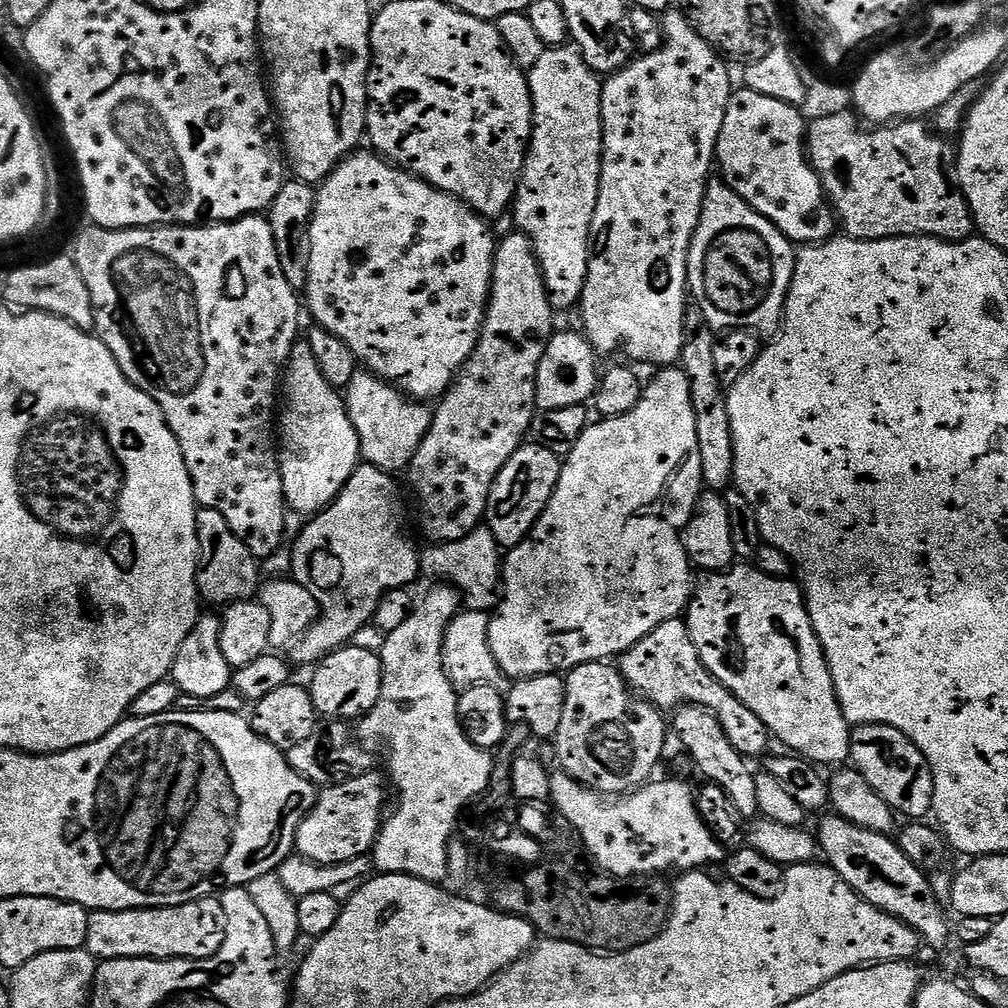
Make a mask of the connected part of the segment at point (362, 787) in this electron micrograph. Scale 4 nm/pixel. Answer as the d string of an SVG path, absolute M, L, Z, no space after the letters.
M373 770L341 784L321 787L316 803L298 826L295 851L309 862L322 865L346 863L359 856L367 857L380 833L382 817L386 812L384 803L390 800L389 785L378 772Z

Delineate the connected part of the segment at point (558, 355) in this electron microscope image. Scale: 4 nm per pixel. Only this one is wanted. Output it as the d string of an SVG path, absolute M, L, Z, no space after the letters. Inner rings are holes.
M557 331L546 346L546 354L542 354L542 362L536 375L537 409L566 410L566 406L587 405L595 397L598 383L596 360L598 353L588 343L588 337L576 332Z

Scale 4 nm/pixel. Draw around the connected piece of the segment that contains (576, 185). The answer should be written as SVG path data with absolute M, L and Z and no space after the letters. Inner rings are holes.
M575 46L545 47L542 58L538 58L538 62L527 69L526 75L532 95L532 139L510 215L516 221L517 229L524 232L534 246L553 309L575 309L579 305L588 277L592 219L600 193L600 167L604 157L600 97L602 80L584 61L584 55Z

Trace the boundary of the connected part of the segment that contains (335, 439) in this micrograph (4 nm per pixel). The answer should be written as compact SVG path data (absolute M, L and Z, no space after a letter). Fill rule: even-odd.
M306 342L292 345L292 353L282 376L282 415L278 420L278 455L282 490L287 507L293 513L308 512L307 514L323 512L343 491L346 482L355 474L362 460L358 434L354 430L354 422L350 422L344 397L338 389L330 386L330 382L326 382L326 377L314 359L314 352Z

